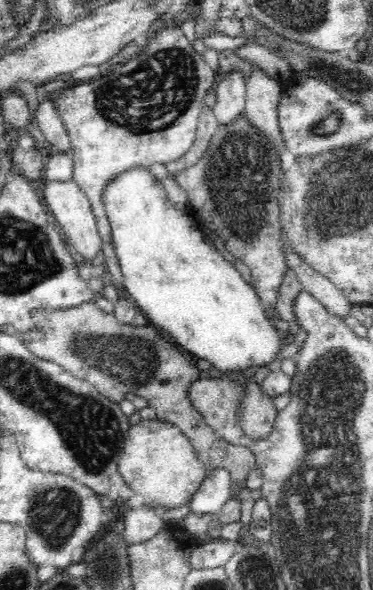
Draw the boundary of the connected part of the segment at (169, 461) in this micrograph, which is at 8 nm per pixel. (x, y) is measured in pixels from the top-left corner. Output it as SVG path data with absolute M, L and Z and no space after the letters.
M142 418L139 424L129 428L118 470L129 488L145 498L147 506L161 506L166 510L189 505L209 472L183 432L157 418Z

